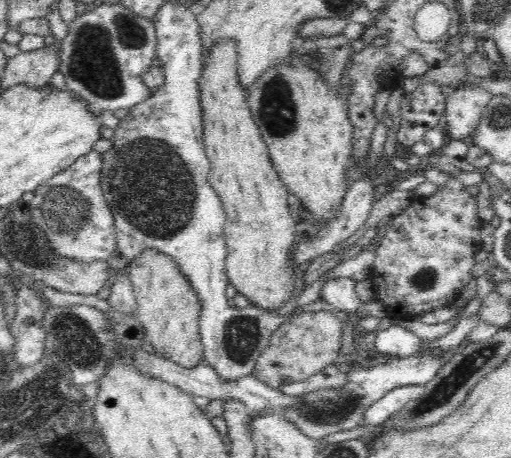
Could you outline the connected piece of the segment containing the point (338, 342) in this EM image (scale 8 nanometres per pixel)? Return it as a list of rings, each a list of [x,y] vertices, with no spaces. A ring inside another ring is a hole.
[[[330,311],[306,312],[291,318],[290,323],[285,321],[274,331],[251,375],[274,389],[312,377],[328,364],[337,361],[342,347],[343,327],[344,322]]]

